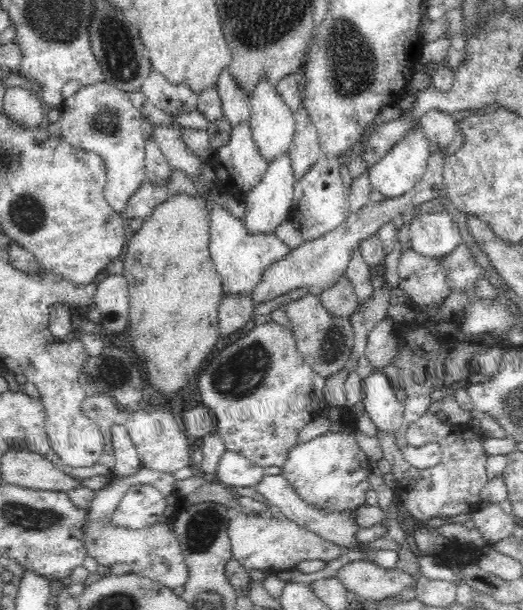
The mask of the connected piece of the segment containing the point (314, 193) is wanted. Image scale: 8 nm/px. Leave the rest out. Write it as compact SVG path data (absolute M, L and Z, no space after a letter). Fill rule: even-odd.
M323 156L316 160L316 164L306 172L302 179L298 179L296 187L302 191L304 197L300 203L294 206L289 213L288 220L292 226L300 232L304 241L317 240L324 237L336 228L339 228L347 219L348 215L352 213L349 210L349 203L347 200L347 189L344 188L344 180L340 175L341 166L336 160L330 160Z

